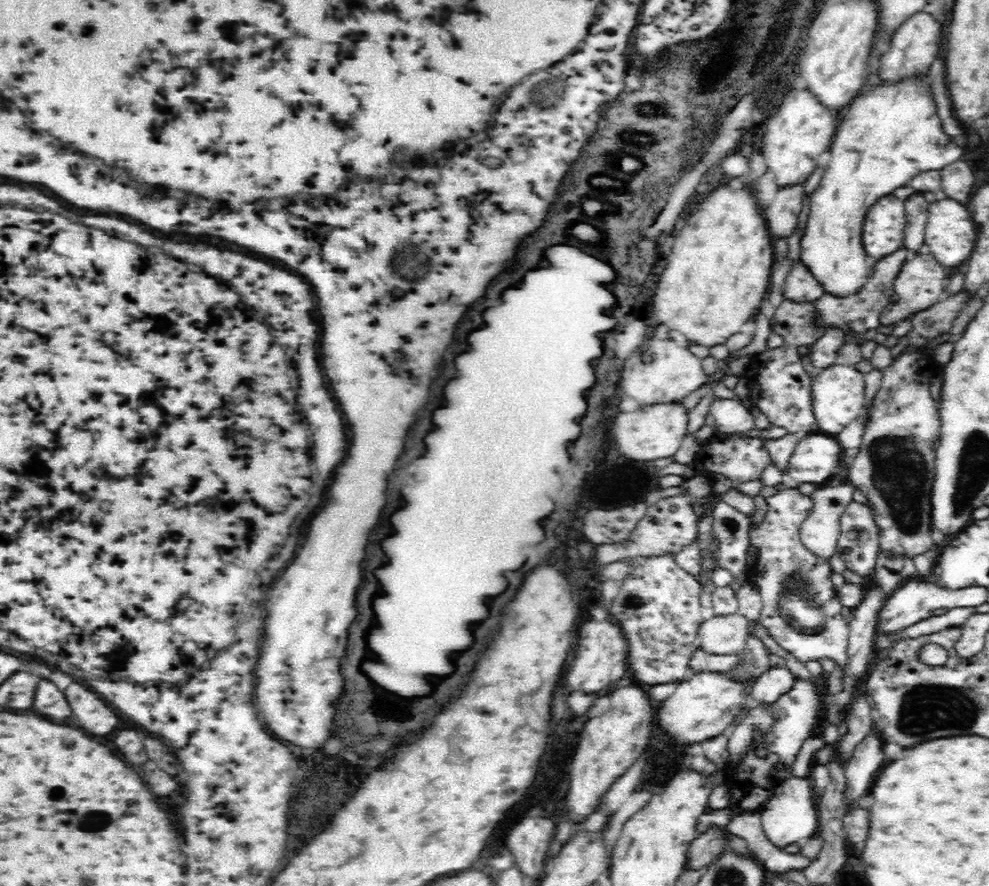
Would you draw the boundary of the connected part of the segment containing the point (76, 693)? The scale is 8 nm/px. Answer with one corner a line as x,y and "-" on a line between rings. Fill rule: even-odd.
70,684
64,694
78,726
92,730
94,736
106,736
118,728
120,718
94,692
80,684

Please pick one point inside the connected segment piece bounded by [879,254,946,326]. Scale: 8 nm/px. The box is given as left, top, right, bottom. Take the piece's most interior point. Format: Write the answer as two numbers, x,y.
920,284

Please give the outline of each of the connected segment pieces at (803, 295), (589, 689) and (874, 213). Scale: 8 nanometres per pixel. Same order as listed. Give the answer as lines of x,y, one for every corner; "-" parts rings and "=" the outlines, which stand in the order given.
799,259
790,268
782,292
786,299
812,302
818,300
826,289
818,281
818,277
814,277
810,267
804,265
804,261
=
608,616
604,620
594,620
594,622
588,622
580,628
580,638
578,638
578,648
576,648
576,656
570,664
570,670
566,674
566,692
572,694
572,692
581,692
584,696
588,694
596,695
596,692
600,690
606,690
606,688
613,687
615,682
618,682
626,675
628,657
628,643
621,633
621,629
617,626
=
889,194
870,207
862,226
862,242
871,260
880,260
905,246
904,202

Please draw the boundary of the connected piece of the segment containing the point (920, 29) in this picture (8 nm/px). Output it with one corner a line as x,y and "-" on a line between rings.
920,12
911,16
896,30
886,52
880,56
880,80
897,81
908,75
916,75
918,72
928,73
927,68
936,58
936,52
942,42
940,26
928,12

